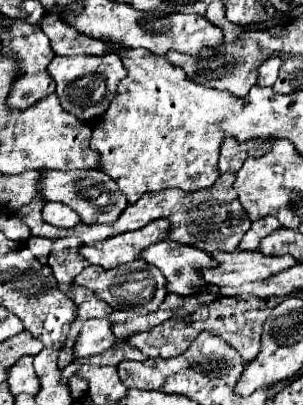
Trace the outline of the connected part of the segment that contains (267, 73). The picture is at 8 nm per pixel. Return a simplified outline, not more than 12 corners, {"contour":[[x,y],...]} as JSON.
{"contour":[[281,59],[259,65],[257,85],[271,87],[278,78]]}

